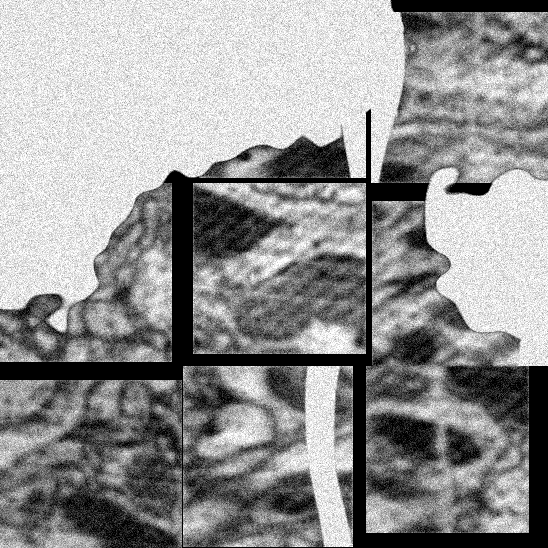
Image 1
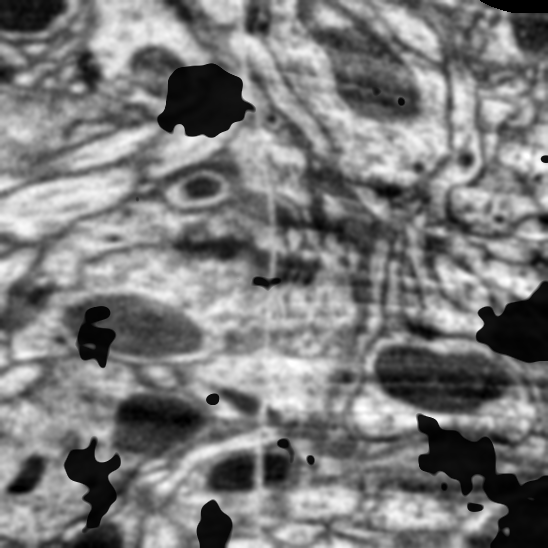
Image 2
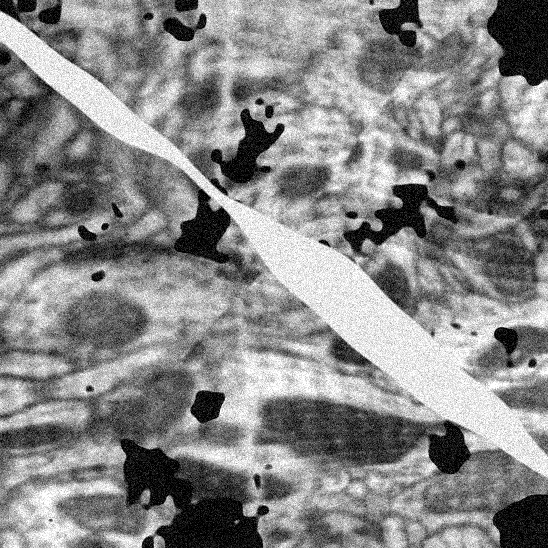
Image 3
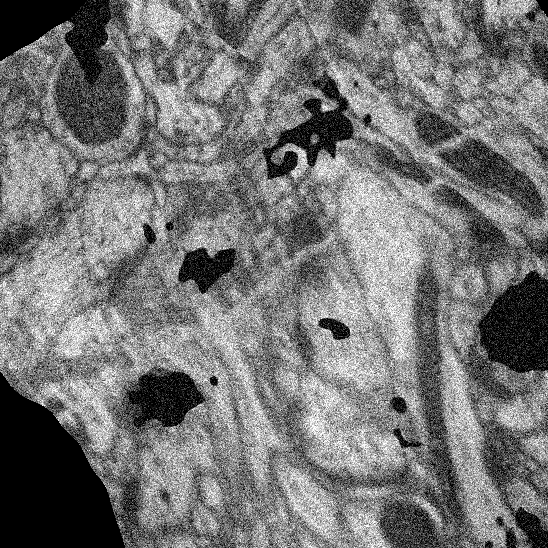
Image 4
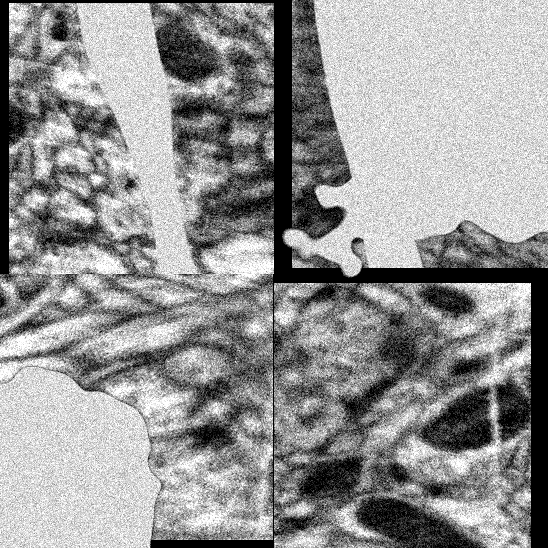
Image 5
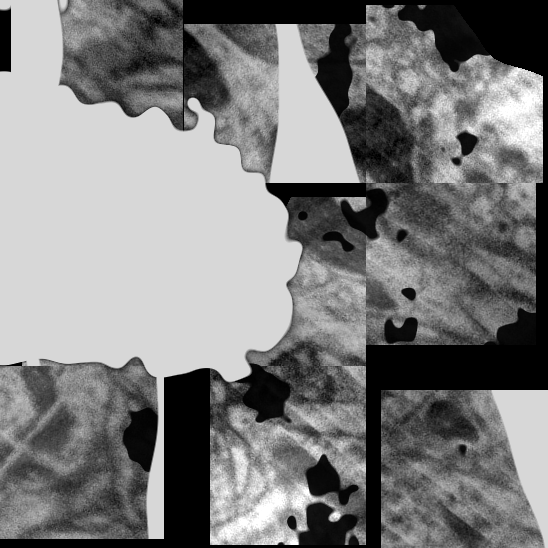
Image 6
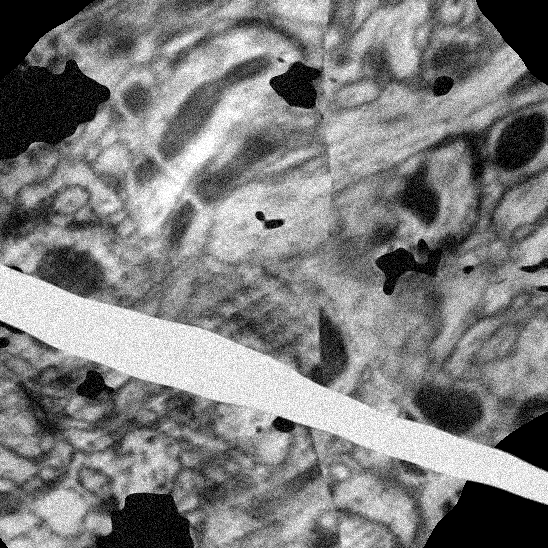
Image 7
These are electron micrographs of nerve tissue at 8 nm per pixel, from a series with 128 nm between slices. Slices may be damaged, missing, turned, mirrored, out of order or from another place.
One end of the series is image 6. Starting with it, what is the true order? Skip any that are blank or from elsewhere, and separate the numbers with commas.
6, 3, 1, 2, 5, 4, 7

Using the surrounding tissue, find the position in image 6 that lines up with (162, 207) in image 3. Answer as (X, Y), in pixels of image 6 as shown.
(98, 424)

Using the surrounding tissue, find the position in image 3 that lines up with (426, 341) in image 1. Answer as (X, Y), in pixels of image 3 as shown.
(98, 539)

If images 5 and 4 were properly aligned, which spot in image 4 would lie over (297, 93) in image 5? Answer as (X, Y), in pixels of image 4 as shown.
(196, 318)

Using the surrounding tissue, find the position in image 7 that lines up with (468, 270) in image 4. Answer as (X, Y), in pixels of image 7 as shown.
(308, 144)

